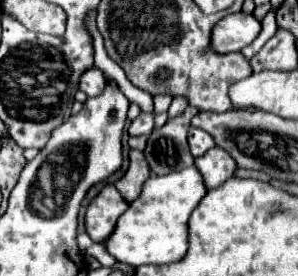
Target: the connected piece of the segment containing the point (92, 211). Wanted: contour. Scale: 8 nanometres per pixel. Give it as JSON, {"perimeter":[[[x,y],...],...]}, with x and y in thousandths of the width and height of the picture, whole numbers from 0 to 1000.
{"perimeter":[[[356,667],[289,761],[295,855],[315,877],[356,877],[356,862],[383,841],[403,775],[423,761],[430,732],[403,710],[403,696],[376,667]]]}

